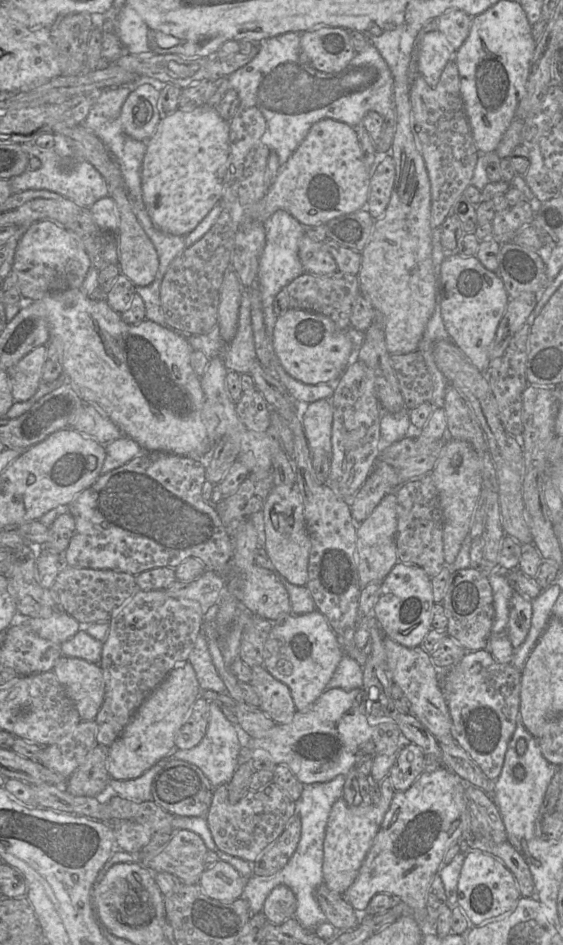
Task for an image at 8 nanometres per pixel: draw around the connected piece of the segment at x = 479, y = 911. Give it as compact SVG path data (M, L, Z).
M479 849L465 853L457 885L457 905L470 926L479 926L490 918L514 909L520 896L514 875L500 859Z

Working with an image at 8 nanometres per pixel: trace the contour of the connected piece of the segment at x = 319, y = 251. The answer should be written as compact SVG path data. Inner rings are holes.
M307 234L299 242L299 258L305 273L325 275L338 270L335 259L323 242L316 241Z

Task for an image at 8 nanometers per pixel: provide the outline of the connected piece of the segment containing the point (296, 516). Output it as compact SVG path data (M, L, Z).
M274 486L262 509L264 515L264 547L278 574L289 583L306 586L311 541L306 528L303 499L294 486Z

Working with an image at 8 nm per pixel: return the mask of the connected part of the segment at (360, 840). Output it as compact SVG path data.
M389 775L380 782L380 790L381 799L377 804L367 807L349 807L341 797L331 808L323 843L322 874L324 883L333 892L343 895L350 887L373 844L395 794Z

